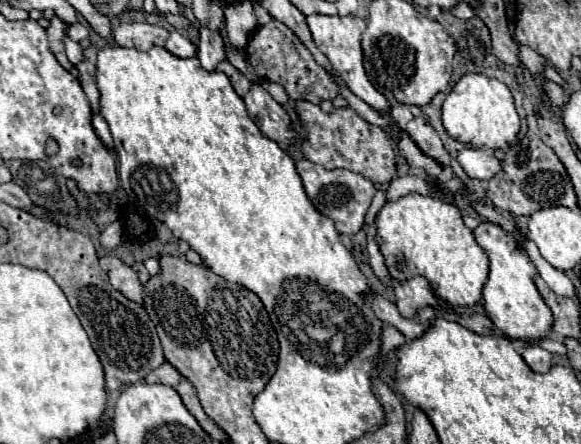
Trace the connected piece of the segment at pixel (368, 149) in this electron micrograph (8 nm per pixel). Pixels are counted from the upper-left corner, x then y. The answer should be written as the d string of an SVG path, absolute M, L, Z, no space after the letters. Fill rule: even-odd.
M305 100L297 102L295 110L307 130L307 140L303 142L303 154L307 160L327 170L347 168L359 172L375 184L387 184L395 176L395 150L387 134L379 126L363 120L355 110L335 108L331 114L325 114L319 106Z

